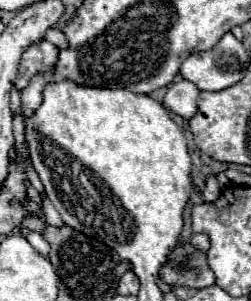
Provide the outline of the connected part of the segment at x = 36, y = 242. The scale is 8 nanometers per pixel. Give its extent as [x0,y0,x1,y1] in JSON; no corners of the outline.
[22,231,50,255]

